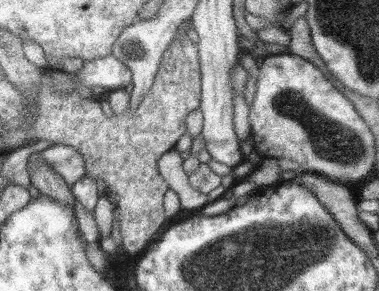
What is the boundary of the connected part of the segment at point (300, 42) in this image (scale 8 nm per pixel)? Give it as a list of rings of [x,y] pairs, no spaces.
[[[300,16],[292,28],[288,31],[288,34],[291,37],[290,45],[287,47],[288,52],[295,56],[300,56],[312,64],[316,64],[320,70],[324,70],[324,74],[328,76],[328,68],[326,68],[326,63],[322,61],[320,55],[316,51],[314,44],[312,43],[311,32],[306,22],[305,16]]]

